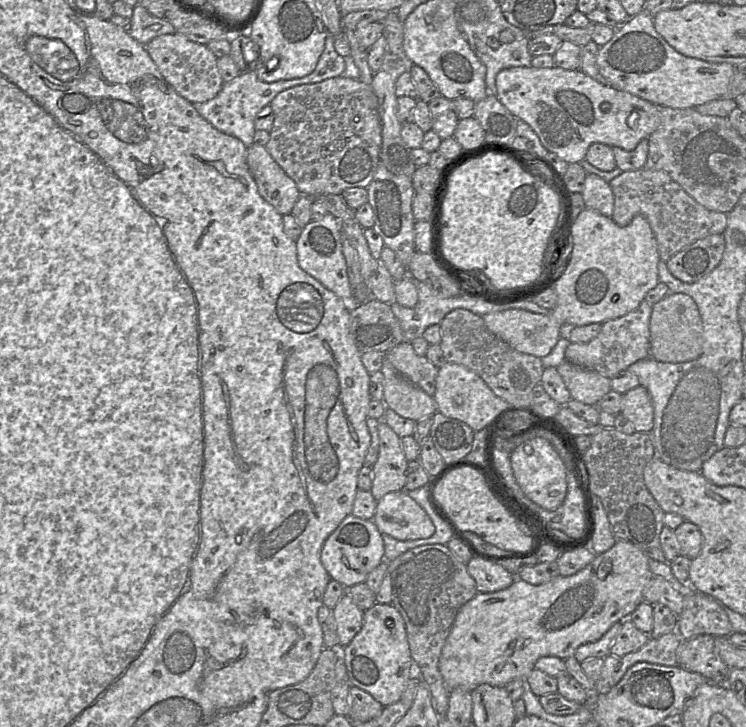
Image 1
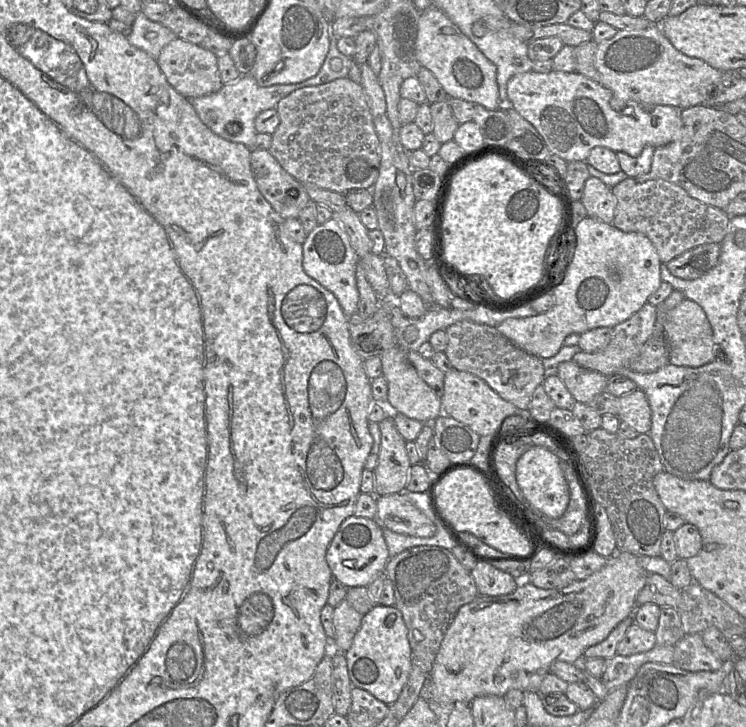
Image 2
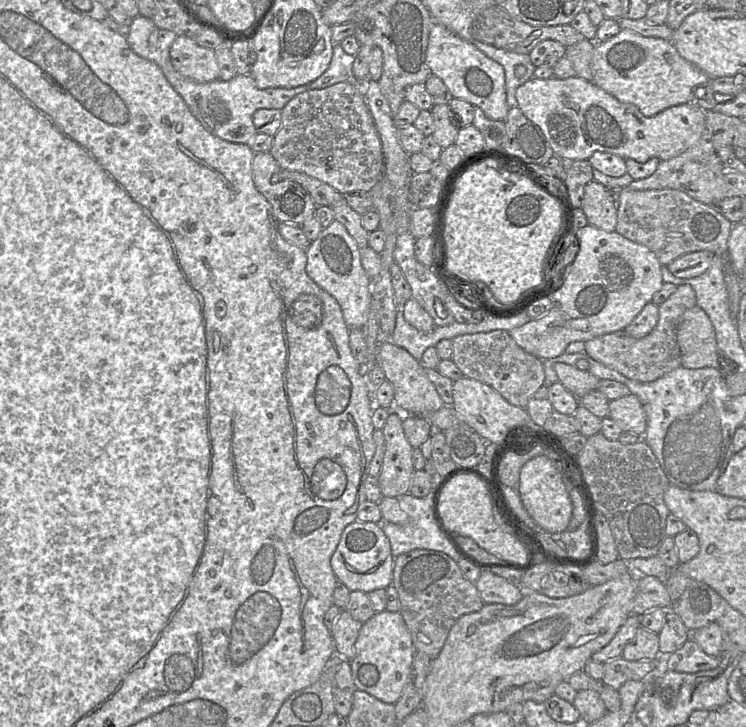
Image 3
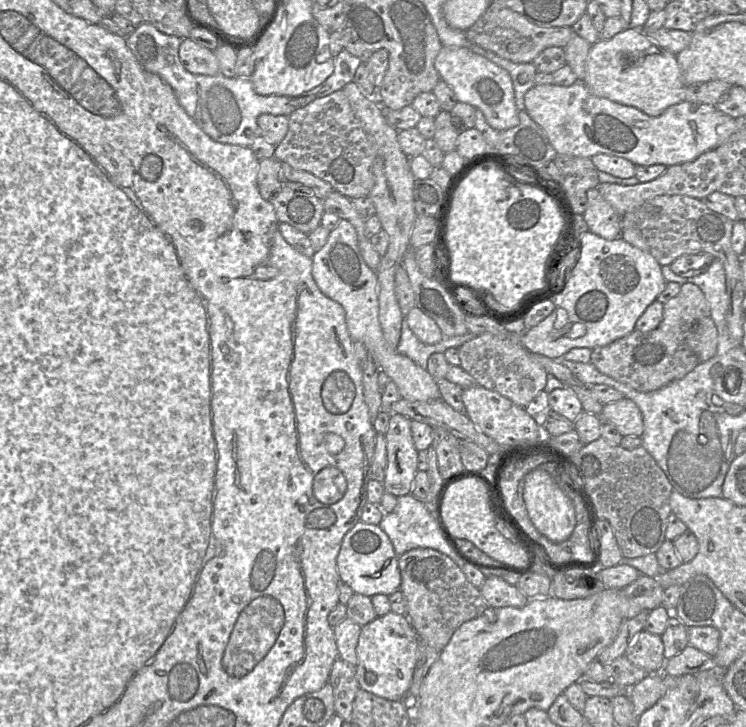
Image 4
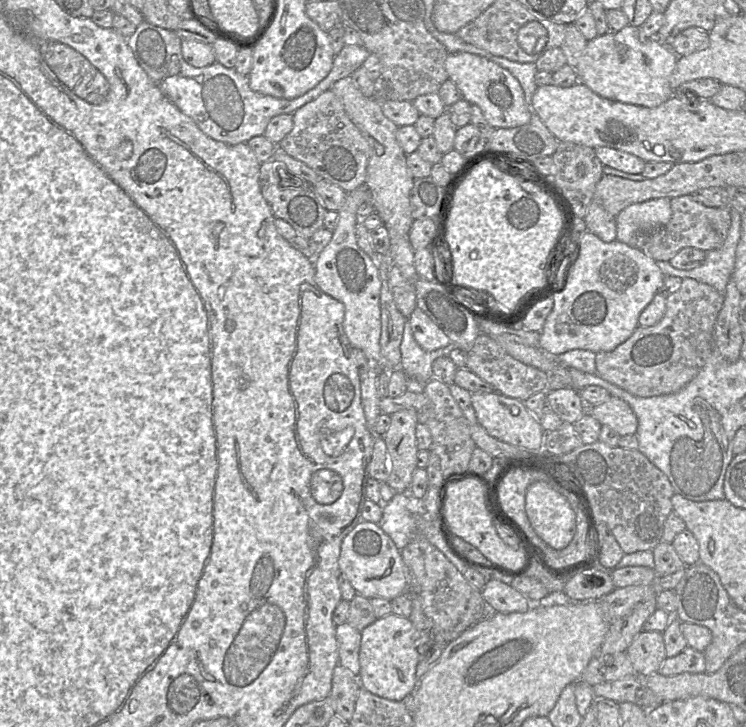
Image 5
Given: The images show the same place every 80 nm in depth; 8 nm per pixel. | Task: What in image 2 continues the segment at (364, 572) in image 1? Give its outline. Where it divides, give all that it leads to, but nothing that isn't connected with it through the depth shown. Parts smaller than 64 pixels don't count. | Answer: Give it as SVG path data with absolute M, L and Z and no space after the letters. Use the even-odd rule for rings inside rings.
M354 515L342 522L326 552L326 561L334 579L345 587L368 587L379 575L385 574L389 558L382 526L376 519Z

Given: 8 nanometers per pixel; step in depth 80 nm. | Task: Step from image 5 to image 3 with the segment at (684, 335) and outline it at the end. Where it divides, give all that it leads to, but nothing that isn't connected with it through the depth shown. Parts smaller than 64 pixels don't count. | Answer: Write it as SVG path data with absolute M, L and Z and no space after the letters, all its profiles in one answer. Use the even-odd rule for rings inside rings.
M690 285L677 286L676 291L658 306L658 322L649 334L643 338L634 338L625 330L604 334L586 341L585 352L590 358L618 371L629 379L642 383L652 382L681 366L676 328L683 313L696 304L696 294Z

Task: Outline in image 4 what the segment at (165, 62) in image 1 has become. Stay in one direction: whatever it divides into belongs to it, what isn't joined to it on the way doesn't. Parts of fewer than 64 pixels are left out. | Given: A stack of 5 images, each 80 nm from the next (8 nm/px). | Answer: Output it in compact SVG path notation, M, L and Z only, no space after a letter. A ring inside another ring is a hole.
M190 38L182 39L179 57L185 69L193 74L216 75L220 72L214 50L201 46Z

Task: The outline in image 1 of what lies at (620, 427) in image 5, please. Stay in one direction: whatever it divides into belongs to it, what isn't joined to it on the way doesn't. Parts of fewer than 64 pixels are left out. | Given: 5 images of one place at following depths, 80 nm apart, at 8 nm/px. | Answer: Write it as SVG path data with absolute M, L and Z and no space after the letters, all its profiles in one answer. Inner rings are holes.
M641 384L623 394L620 412L635 427L637 432L650 433L654 426L654 407L648 390Z

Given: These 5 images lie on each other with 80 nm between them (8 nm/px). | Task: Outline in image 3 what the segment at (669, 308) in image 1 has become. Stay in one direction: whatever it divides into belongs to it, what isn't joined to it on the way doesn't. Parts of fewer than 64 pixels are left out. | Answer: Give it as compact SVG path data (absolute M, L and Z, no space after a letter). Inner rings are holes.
M696 305L683 313L677 324L676 336L682 367L718 367L715 329L702 308Z

